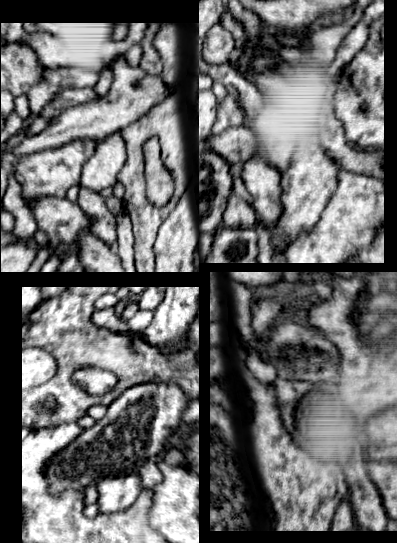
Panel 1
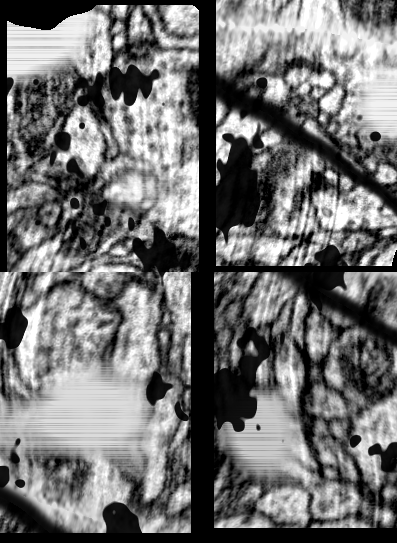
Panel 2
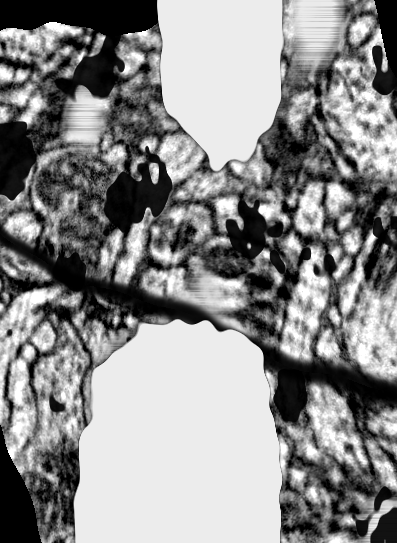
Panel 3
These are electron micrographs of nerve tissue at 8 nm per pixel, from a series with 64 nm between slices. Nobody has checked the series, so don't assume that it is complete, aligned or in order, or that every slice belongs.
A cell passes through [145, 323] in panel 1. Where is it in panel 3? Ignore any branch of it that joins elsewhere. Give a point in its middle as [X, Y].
[132, 321]

